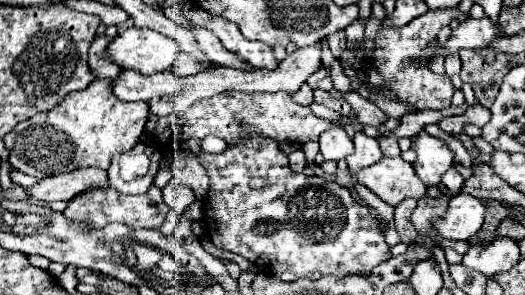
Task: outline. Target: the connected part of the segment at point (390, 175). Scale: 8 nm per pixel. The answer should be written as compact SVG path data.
M401 156L397 158L381 158L379 162L361 168L357 172L349 172L351 182L359 182L367 186L373 194L377 194L383 202L397 206L405 198L423 198L427 194L427 186L417 178L413 166L405 162Z

